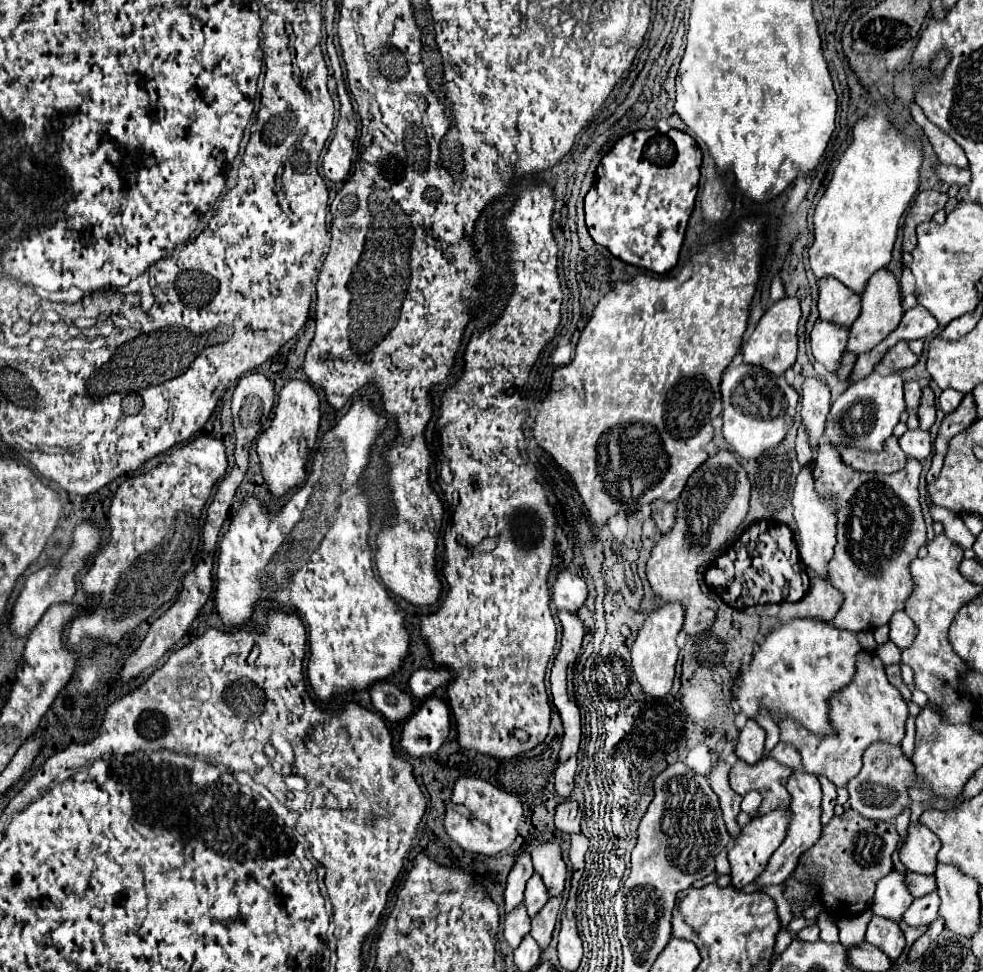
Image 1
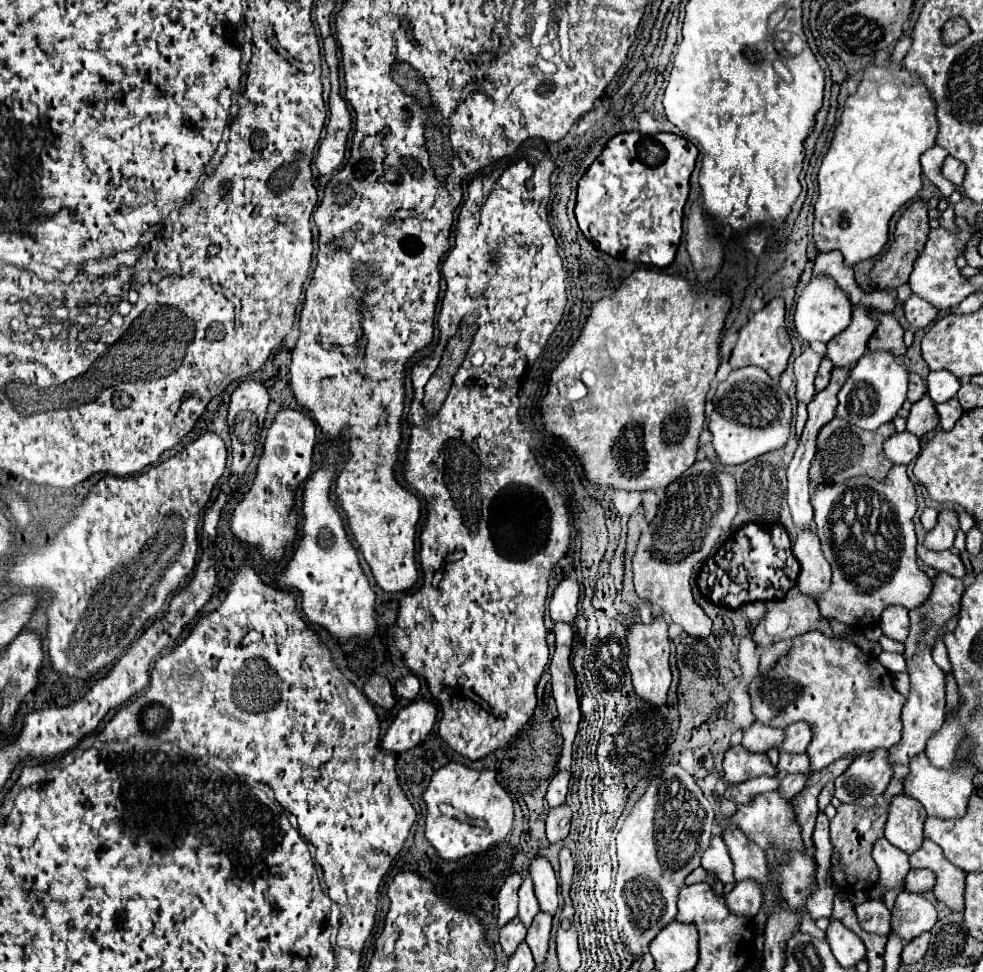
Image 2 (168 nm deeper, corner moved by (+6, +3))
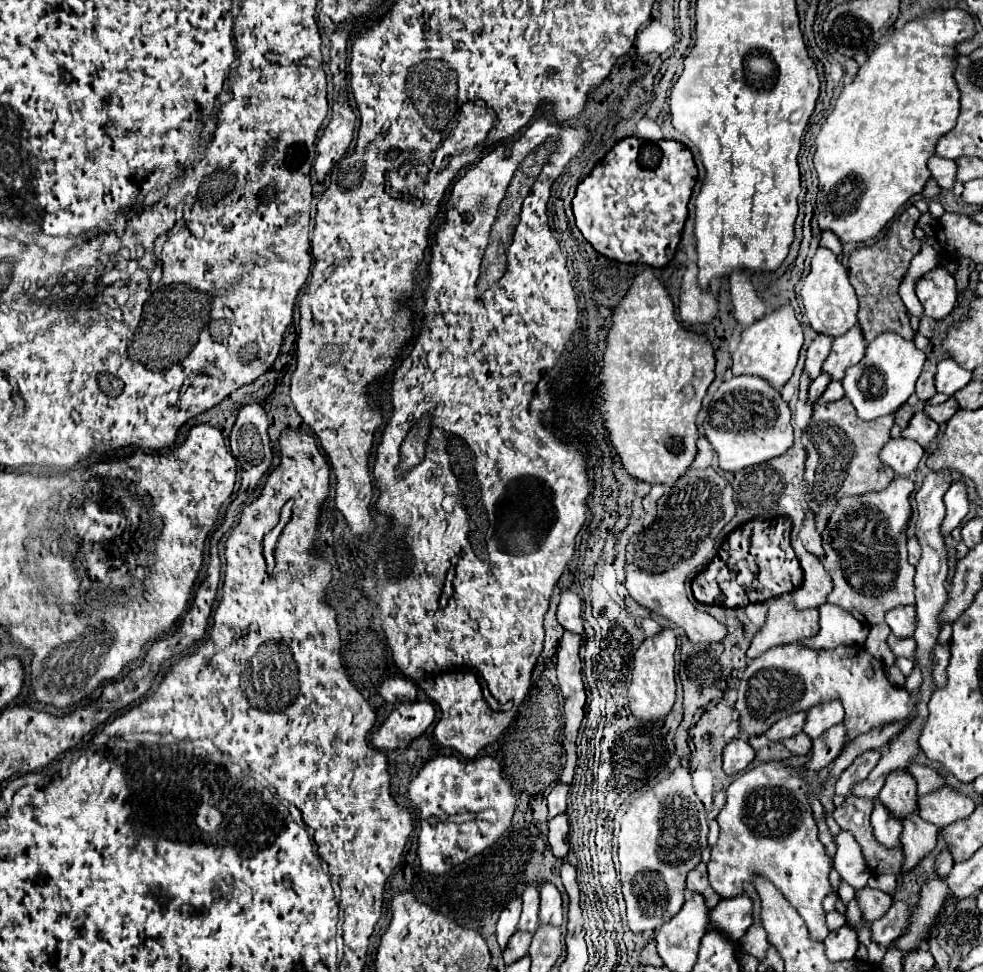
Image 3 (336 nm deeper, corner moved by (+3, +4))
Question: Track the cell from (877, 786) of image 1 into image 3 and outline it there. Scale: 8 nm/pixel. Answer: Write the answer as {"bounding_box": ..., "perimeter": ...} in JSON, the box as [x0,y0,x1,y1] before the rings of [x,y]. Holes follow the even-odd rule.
{"bounding_box":[836,750,880,796],"perimeter":[[[870,750],[870,752],[860,754],[860,756],[852,762],[852,766],[848,766],[848,768],[840,774],[840,778],[838,778],[838,782],[836,782],[836,794],[850,796],[850,788],[852,788],[856,782],[864,780],[864,778],[872,772],[874,764],[878,764],[878,760],[880,760],[880,750]]]}

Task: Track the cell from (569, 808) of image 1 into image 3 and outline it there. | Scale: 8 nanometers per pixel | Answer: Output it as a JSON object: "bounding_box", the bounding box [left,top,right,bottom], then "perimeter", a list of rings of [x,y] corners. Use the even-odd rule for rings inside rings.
{"bounding_box":[548,814,568,862],"perimeter":[[[566,814],[552,818],[548,822],[548,826],[550,826],[550,834],[548,834],[550,850],[556,858],[560,858],[564,862],[568,856],[568,818],[566,818]]]}

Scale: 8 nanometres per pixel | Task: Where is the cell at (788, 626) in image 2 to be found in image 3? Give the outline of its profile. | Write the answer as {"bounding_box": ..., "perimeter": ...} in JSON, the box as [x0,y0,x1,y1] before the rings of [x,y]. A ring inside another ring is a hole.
{"bounding_box":[746,596,818,660],"perimeter":[[[780,596],[770,600],[768,620],[762,626],[762,630],[754,636],[746,656],[752,660],[774,646],[798,642],[804,638],[812,638],[816,634],[818,634],[818,610],[808,608],[798,612],[788,598]]]}

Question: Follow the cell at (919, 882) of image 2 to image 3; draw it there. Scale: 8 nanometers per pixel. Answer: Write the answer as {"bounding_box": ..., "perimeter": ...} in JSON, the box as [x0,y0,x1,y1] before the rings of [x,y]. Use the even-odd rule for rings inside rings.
{"bounding_box":[934,848,954,876],"perimeter":[[[944,848],[944,850],[936,856],[936,862],[934,862],[934,872],[936,872],[938,876],[948,876],[952,866],[954,866],[954,860],[952,860],[950,852]]]}

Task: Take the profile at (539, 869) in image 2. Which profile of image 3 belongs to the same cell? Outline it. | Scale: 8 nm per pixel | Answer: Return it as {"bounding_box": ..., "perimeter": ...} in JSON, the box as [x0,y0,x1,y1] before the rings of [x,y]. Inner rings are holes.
{"bounding_box":[540,884,562,924],"perimeter":[[[542,884],[540,888],[540,924],[562,924],[562,896],[552,884]]]}

